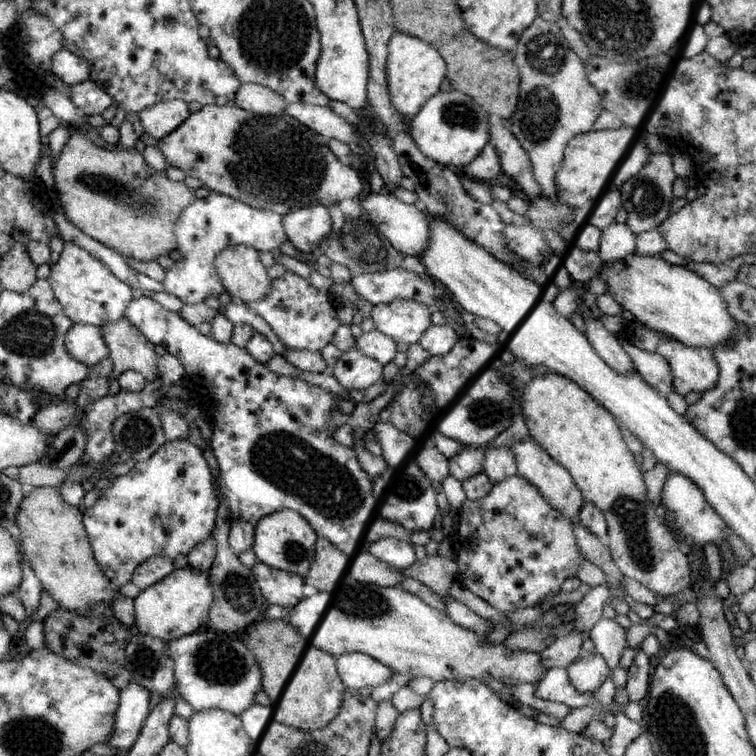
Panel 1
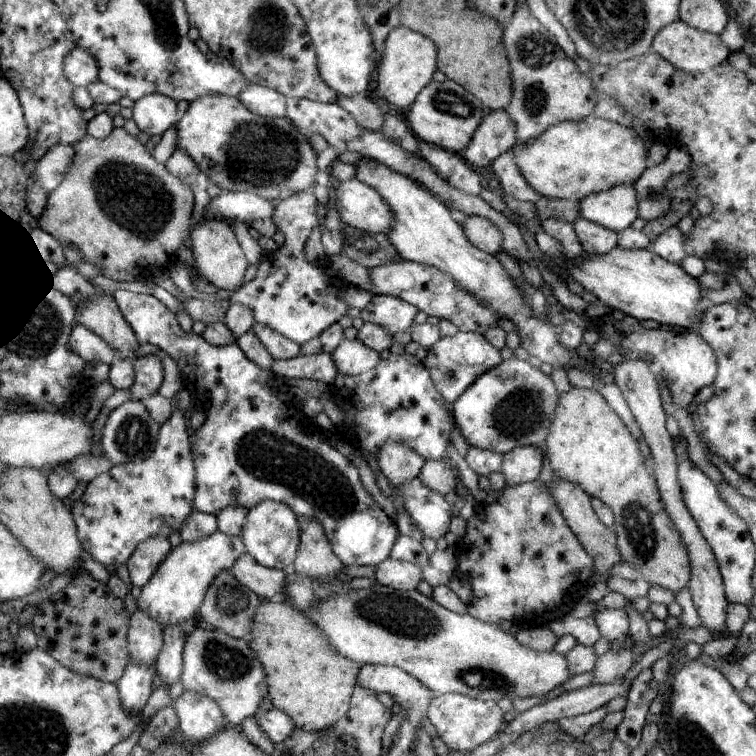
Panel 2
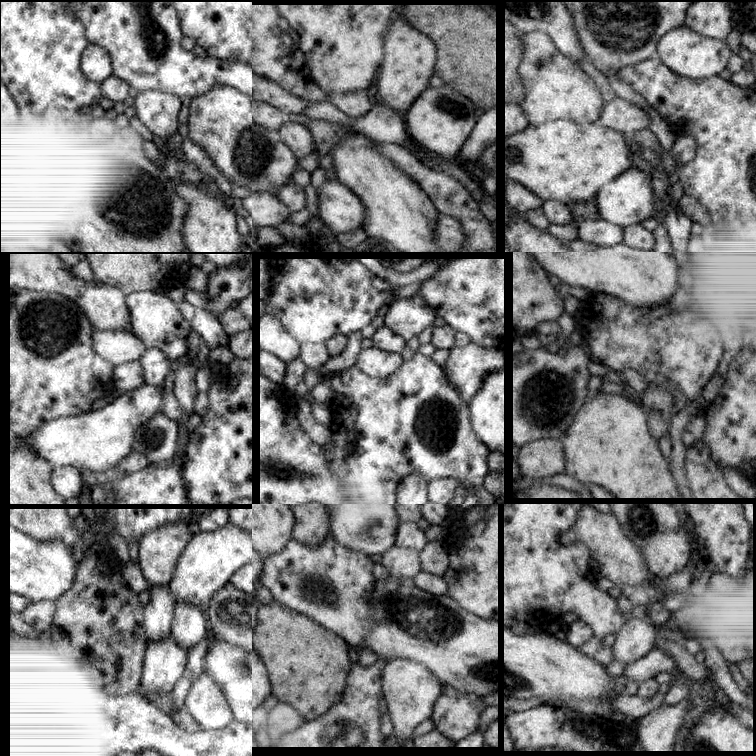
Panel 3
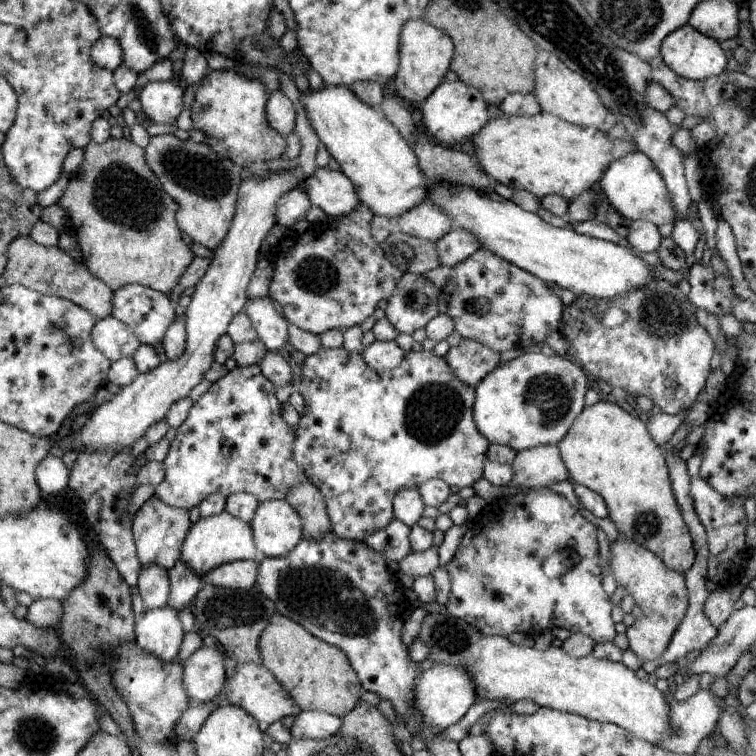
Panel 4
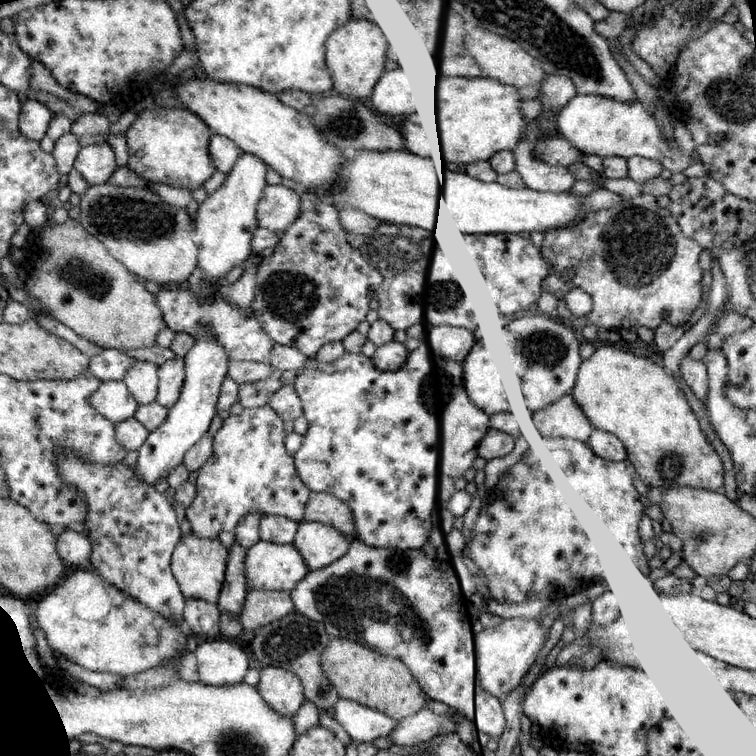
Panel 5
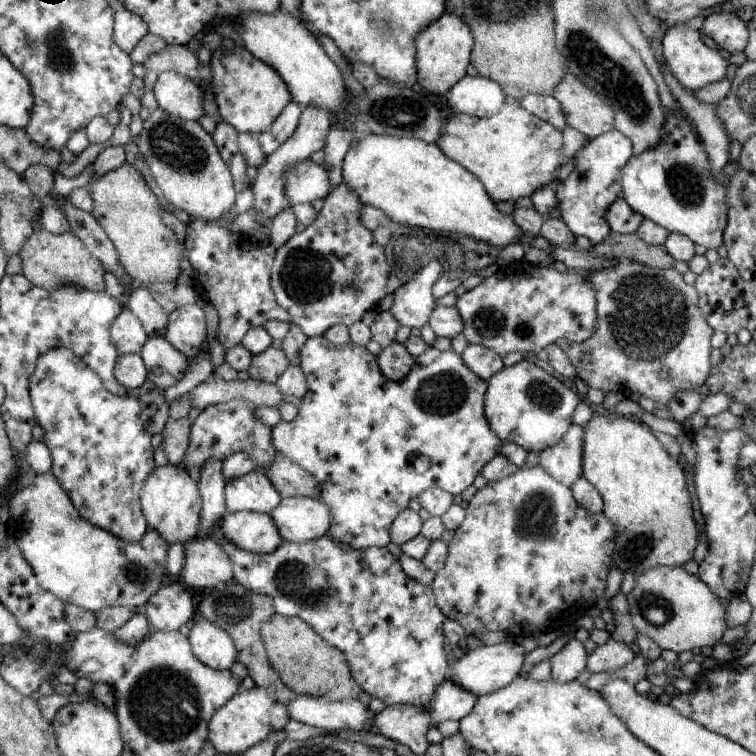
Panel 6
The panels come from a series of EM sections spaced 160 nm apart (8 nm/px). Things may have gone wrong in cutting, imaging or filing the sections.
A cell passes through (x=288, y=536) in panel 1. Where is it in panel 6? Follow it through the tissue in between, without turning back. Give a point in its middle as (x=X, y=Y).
(x=301, y=520)

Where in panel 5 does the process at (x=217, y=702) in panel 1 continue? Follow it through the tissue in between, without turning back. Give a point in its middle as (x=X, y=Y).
(x=363, y=724)

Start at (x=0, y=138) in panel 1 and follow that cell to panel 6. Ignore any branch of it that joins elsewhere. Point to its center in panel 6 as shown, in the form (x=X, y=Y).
(x=2, y=95)

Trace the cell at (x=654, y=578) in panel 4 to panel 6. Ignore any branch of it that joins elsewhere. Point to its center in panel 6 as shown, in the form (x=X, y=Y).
(x=674, y=608)

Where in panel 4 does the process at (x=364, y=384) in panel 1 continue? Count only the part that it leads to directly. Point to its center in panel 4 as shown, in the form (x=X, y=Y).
(x=382, y=356)

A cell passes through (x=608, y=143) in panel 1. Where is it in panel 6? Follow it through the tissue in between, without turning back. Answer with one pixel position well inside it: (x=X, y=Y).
(x=515, y=153)

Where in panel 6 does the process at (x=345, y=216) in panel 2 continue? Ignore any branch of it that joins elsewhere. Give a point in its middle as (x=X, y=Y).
(x=308, y=182)

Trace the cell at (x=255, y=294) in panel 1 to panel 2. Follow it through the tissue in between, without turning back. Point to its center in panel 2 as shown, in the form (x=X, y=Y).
(x=213, y=243)

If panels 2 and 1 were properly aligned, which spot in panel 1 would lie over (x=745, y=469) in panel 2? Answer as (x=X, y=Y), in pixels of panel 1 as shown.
(x=743, y=468)

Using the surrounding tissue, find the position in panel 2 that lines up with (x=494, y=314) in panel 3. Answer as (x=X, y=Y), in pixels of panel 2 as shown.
(x=487, y=308)

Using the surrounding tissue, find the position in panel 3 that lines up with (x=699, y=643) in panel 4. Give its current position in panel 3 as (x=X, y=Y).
(x=696, y=637)

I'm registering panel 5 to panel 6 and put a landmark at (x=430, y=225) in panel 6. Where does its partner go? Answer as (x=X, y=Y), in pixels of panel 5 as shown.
(x=398, y=220)

